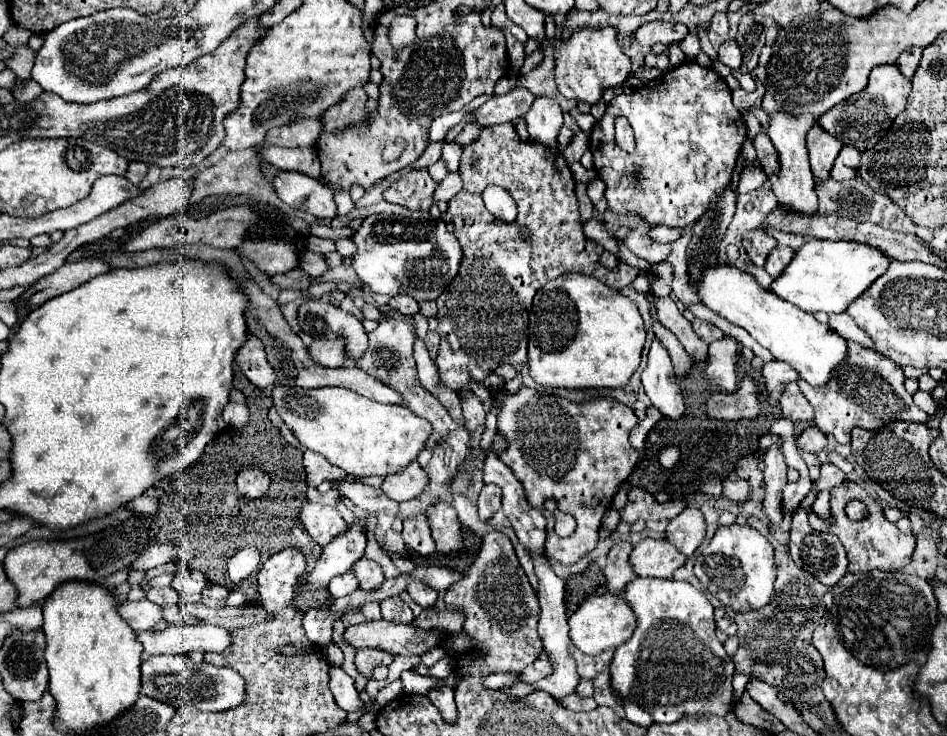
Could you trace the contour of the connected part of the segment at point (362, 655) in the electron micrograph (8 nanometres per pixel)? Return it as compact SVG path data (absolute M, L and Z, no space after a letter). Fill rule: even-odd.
M368 648L368 650L358 650L356 652L356 668L362 676L370 676L372 668L378 664L390 664L394 660L392 654L384 652L384 650L376 650L376 648Z

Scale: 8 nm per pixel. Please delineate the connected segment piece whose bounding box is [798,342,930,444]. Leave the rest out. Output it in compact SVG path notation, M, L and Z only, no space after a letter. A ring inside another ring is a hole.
M848 342L848 360L844 360L834 372L826 386L810 386L802 378L798 386L806 400L814 408L814 422L816 426L832 434L840 444L848 444L854 428L876 430L888 422L896 420L910 420L910 422L928 422L930 416L922 412L912 396L904 388L904 372L892 360L884 358L878 352L866 350L856 342Z

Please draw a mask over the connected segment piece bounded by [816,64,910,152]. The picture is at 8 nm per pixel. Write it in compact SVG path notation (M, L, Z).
M896 64L876 66L870 72L870 82L862 92L836 104L828 112L824 112L816 122L824 130L828 130L828 134L838 138L844 146L854 146L860 152L864 152L870 150L870 146L876 146L876 142L880 142L880 138L892 126L894 118L906 108L908 92L910 92L910 80L900 74Z

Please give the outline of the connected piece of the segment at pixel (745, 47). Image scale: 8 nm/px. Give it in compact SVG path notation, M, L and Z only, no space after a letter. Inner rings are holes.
M744 14L738 26L738 34L736 34L736 42L742 50L742 66L740 72L752 72L758 66L758 58L760 58L760 50L766 42L766 34L764 28L760 24L756 24L754 14Z

